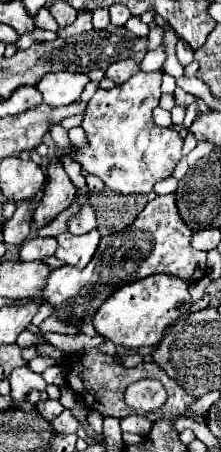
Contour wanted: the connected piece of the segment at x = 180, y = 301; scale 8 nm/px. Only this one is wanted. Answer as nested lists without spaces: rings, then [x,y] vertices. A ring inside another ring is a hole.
[[[150,275],[146,279],[128,283],[120,287],[114,295],[102,303],[96,311],[92,325],[96,331],[116,345],[126,347],[148,347],[156,345],[164,335],[164,329],[174,323],[180,315],[188,313],[192,307],[192,297],[188,293],[188,283],[174,275]]]

